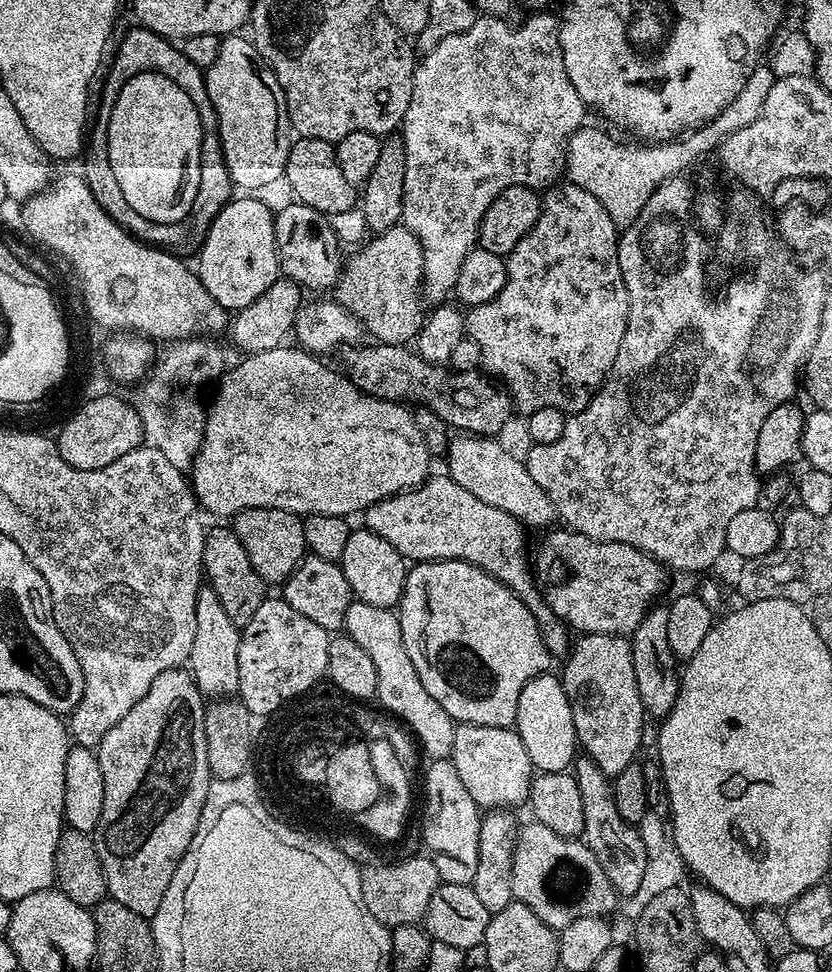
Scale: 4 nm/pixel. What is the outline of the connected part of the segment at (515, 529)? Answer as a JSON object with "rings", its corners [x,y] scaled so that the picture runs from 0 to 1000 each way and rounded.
{"rings":[[[519,488],[500,502],[493,502],[489,506],[481,506],[476,510],[457,514],[453,519],[446,519],[436,528],[435,534],[446,547],[464,553],[464,558],[469,558],[469,562],[474,562],[474,566],[478,566],[478,570],[483,570],[487,577],[554,576],[584,586],[590,593],[599,595],[599,599],[607,601],[619,613],[627,615],[627,619],[637,628],[637,632],[642,632],[647,640],[660,673],[666,677],[683,675],[685,671],[684,647],[678,639],[663,630],[663,624],[651,612],[650,606],[649,609],[644,606],[647,597],[642,592],[642,580],[637,575],[637,568],[635,572],[635,560],[630,557],[631,540],[619,535],[613,529],[608,529],[608,525],[599,525],[599,521],[584,521],[579,512],[570,512],[565,504],[555,504],[555,500],[550,500],[550,496],[546,496],[537,488],[530,488],[530,490]]]}

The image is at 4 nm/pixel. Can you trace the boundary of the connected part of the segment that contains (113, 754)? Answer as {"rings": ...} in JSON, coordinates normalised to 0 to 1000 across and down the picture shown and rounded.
{"rings":[[[225,686],[195,689],[195,693],[190,693],[190,698],[185,698],[180,710],[175,710],[173,717],[156,730],[156,735],[151,735],[151,739],[147,739],[137,747],[132,747],[132,751],[127,751],[127,755],[113,771],[118,780],[118,788],[123,788],[123,842],[118,842],[118,850],[115,855],[109,857],[109,861],[115,868],[118,883],[123,887],[130,922],[147,928],[147,932],[154,933],[155,936],[161,936],[161,940],[174,944],[183,943],[190,936],[191,930],[195,929],[195,920],[200,920],[200,912],[204,912],[204,903],[209,903],[209,895],[214,895],[214,887],[219,887],[219,883],[238,854],[238,846],[243,842],[243,829],[248,825],[252,806],[248,751],[245,750],[246,727],[246,717],[242,716],[236,699],[231,697],[231,692],[226,690]]]}

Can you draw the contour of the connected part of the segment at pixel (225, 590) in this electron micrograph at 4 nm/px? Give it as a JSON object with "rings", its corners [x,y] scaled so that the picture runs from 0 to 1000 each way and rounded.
{"rings":[[[251,542],[245,549],[243,574],[249,604],[255,605],[257,611],[262,611],[262,619],[267,619],[276,640],[286,644],[298,642],[300,636],[305,636],[305,628],[310,628],[310,623],[315,623],[320,615],[320,602],[317,596],[305,586],[305,582],[300,582],[296,562],[291,562],[286,549],[278,542]]]}

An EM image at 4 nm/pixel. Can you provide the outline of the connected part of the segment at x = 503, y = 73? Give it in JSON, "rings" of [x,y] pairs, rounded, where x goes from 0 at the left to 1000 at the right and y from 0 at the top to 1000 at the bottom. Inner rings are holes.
{"rings":[[[649,10],[643,14],[635,14],[626,25],[609,25],[609,20],[573,15],[570,27],[565,31],[555,31],[555,35],[543,35],[541,39],[531,39],[526,47],[504,59],[500,71],[495,74],[495,96],[493,109],[488,109],[486,127],[483,129],[483,143],[487,152],[488,185],[487,202],[483,204],[483,218],[481,225],[486,234],[492,235],[510,254],[510,286],[507,289],[507,305],[516,314],[529,315],[548,295],[548,287],[555,278],[555,270],[560,270],[560,261],[566,255],[573,254],[577,245],[577,229],[589,216],[594,204],[603,200],[619,189],[633,189],[649,195],[657,195],[674,184],[679,176],[678,162],[683,150],[683,143],[696,132],[703,131],[702,102],[690,93],[690,84],[685,84],[685,76],[680,76],[680,64],[675,60],[675,43],[673,42],[673,21],[662,16],[662,11]]]}

